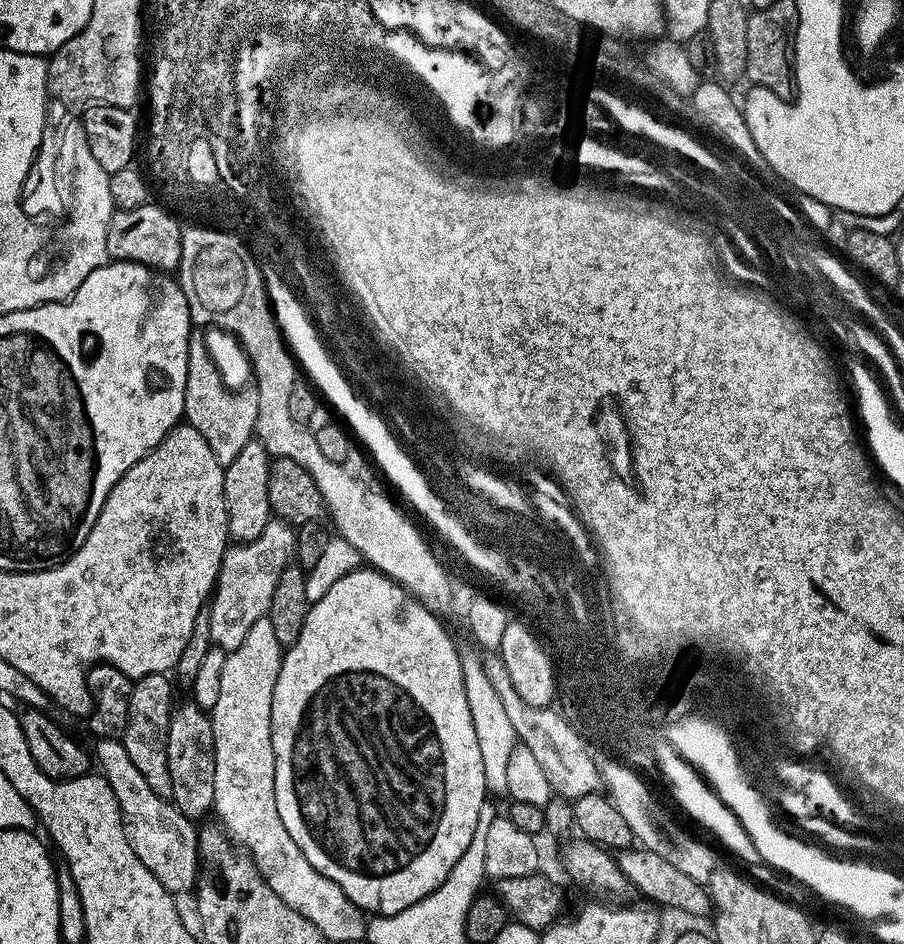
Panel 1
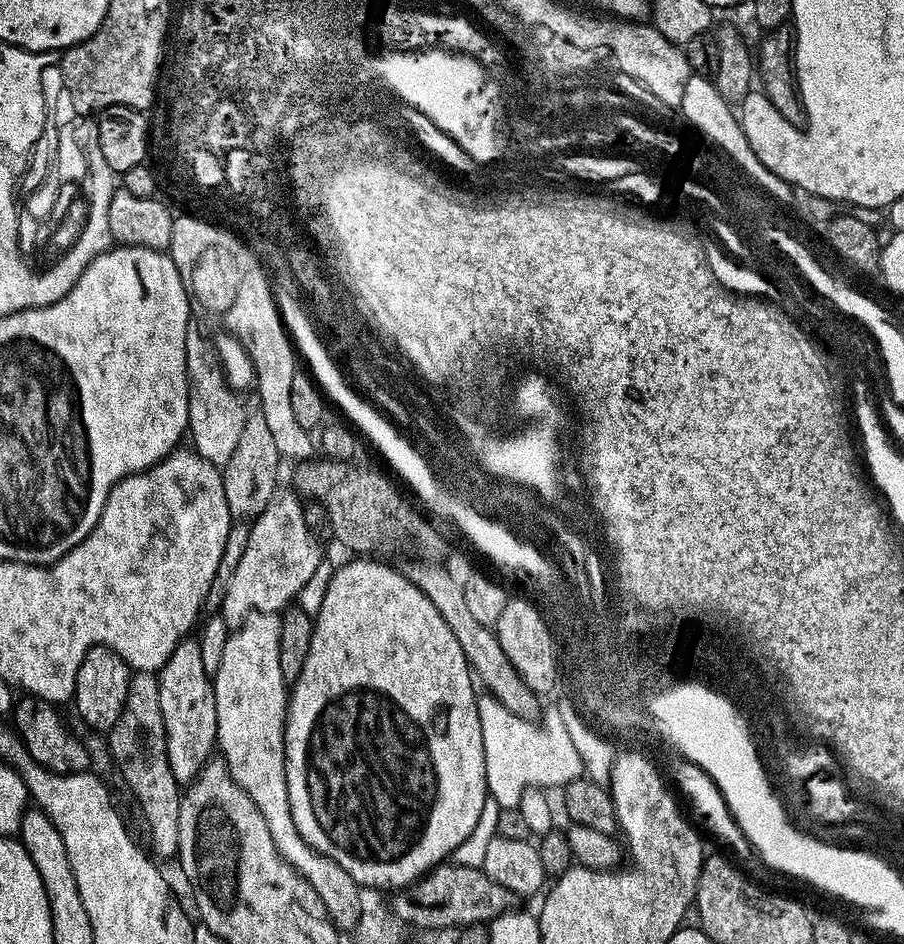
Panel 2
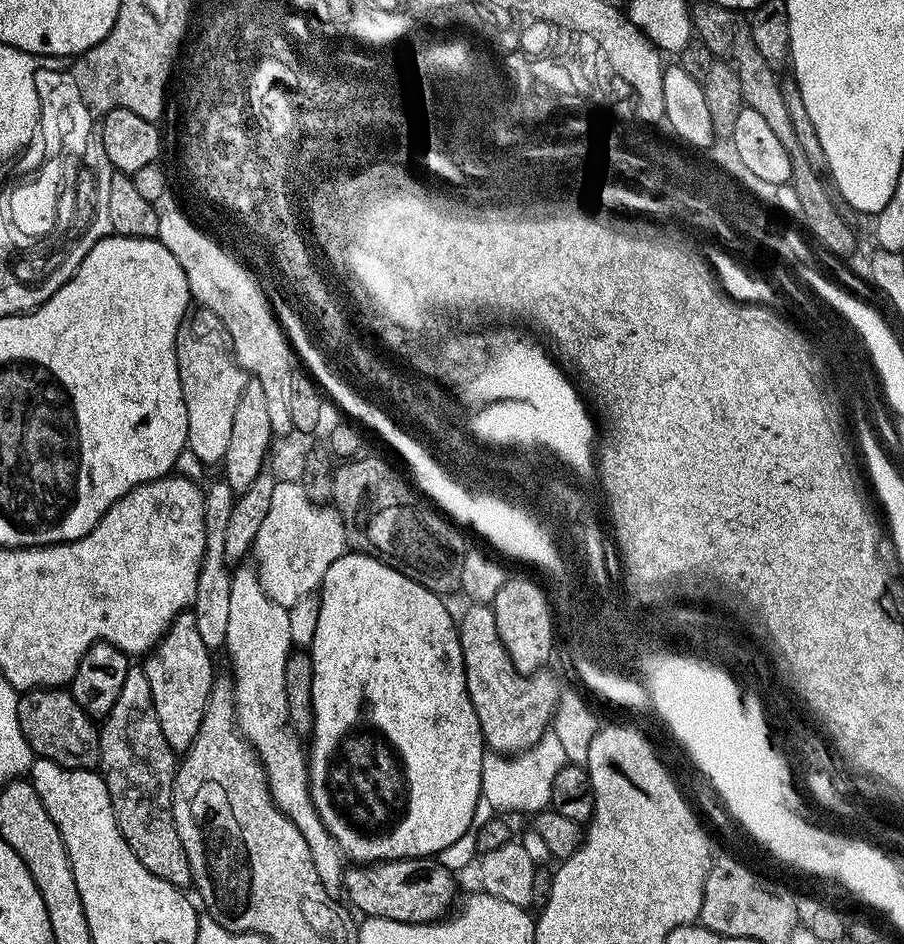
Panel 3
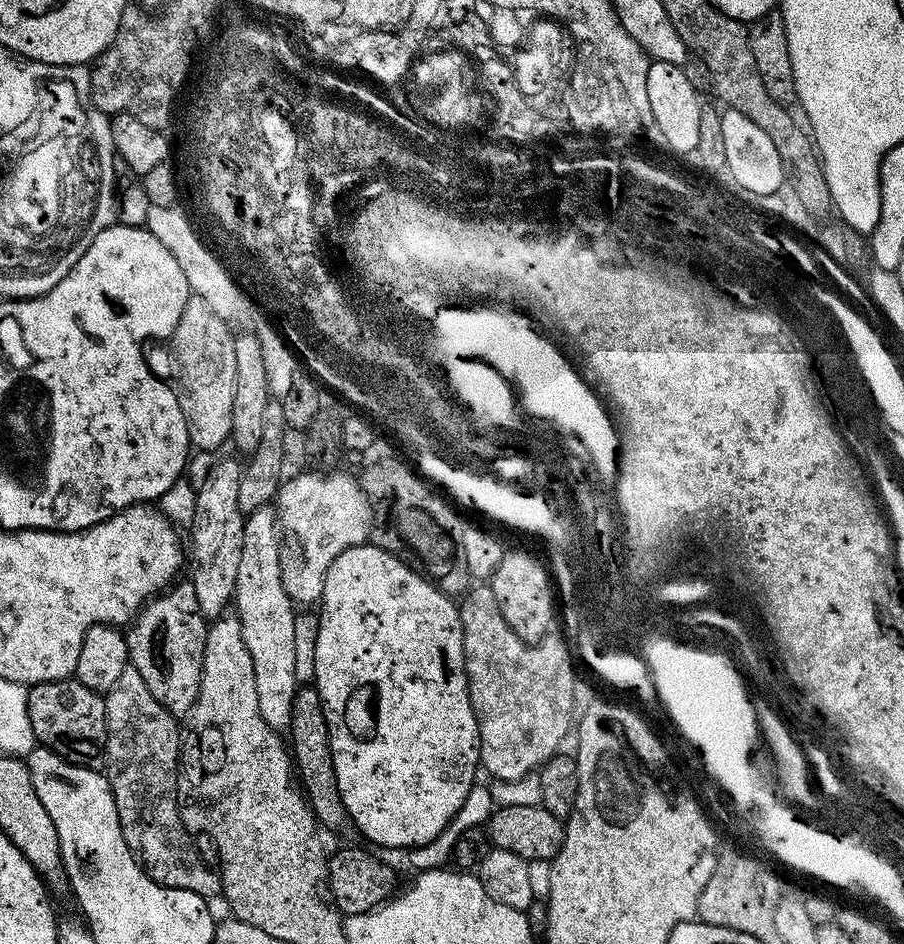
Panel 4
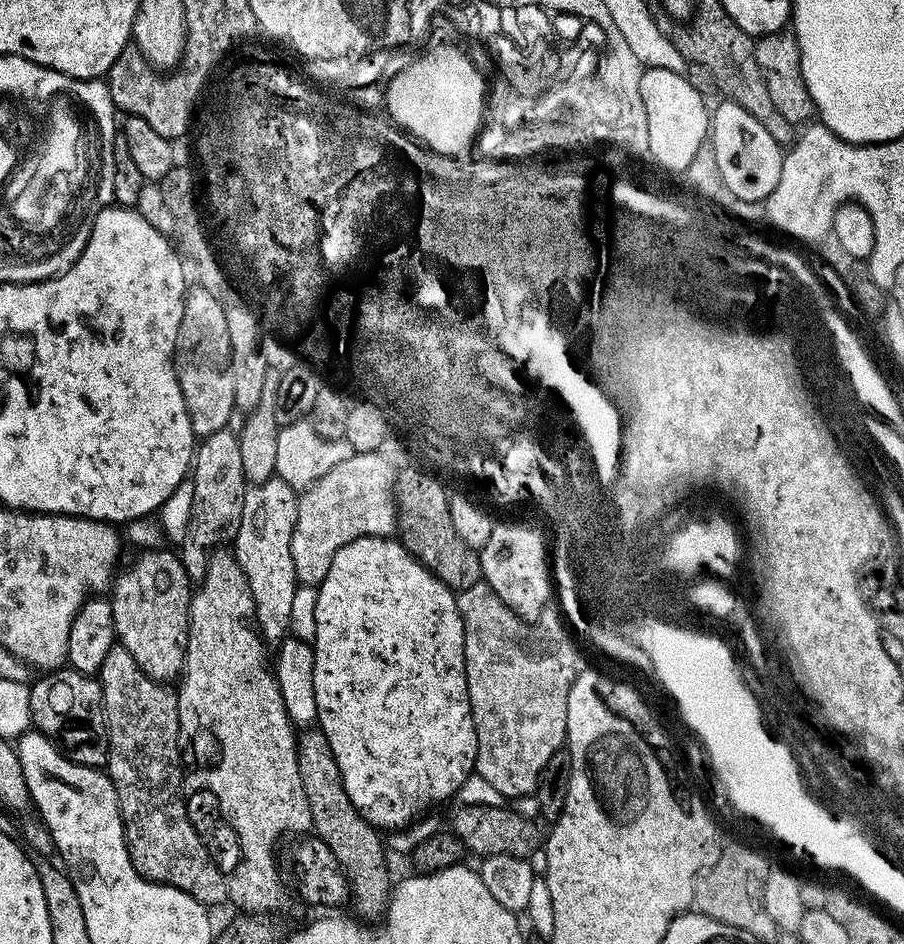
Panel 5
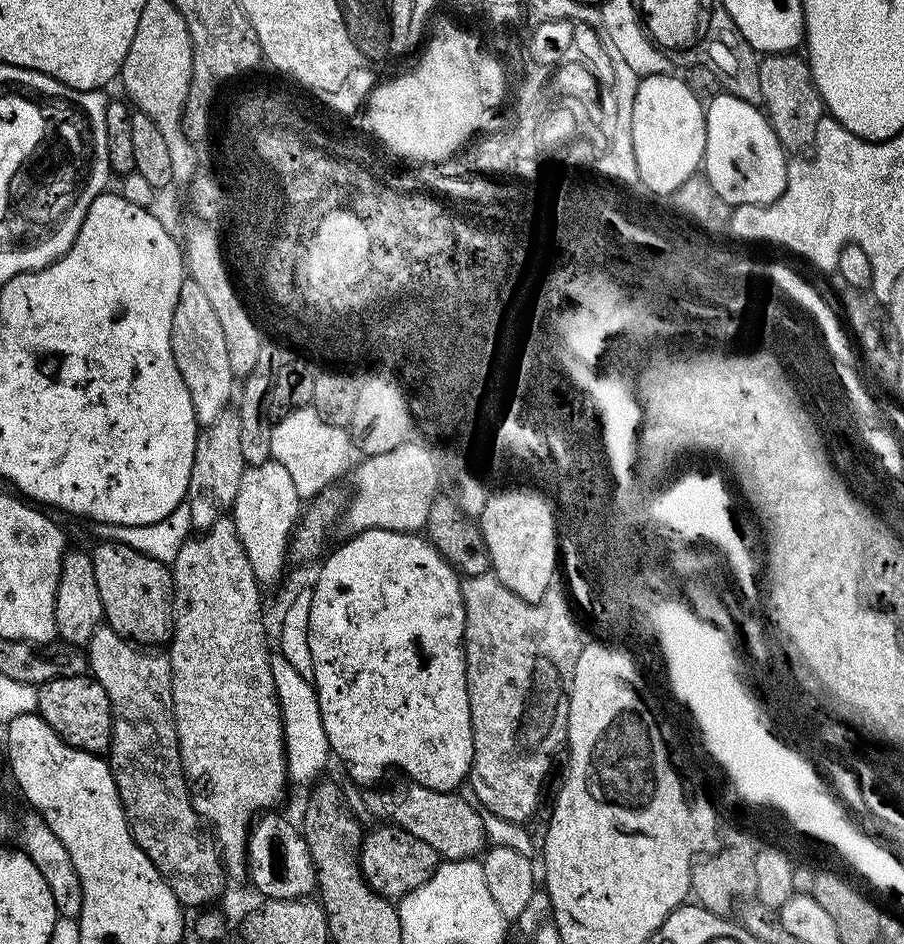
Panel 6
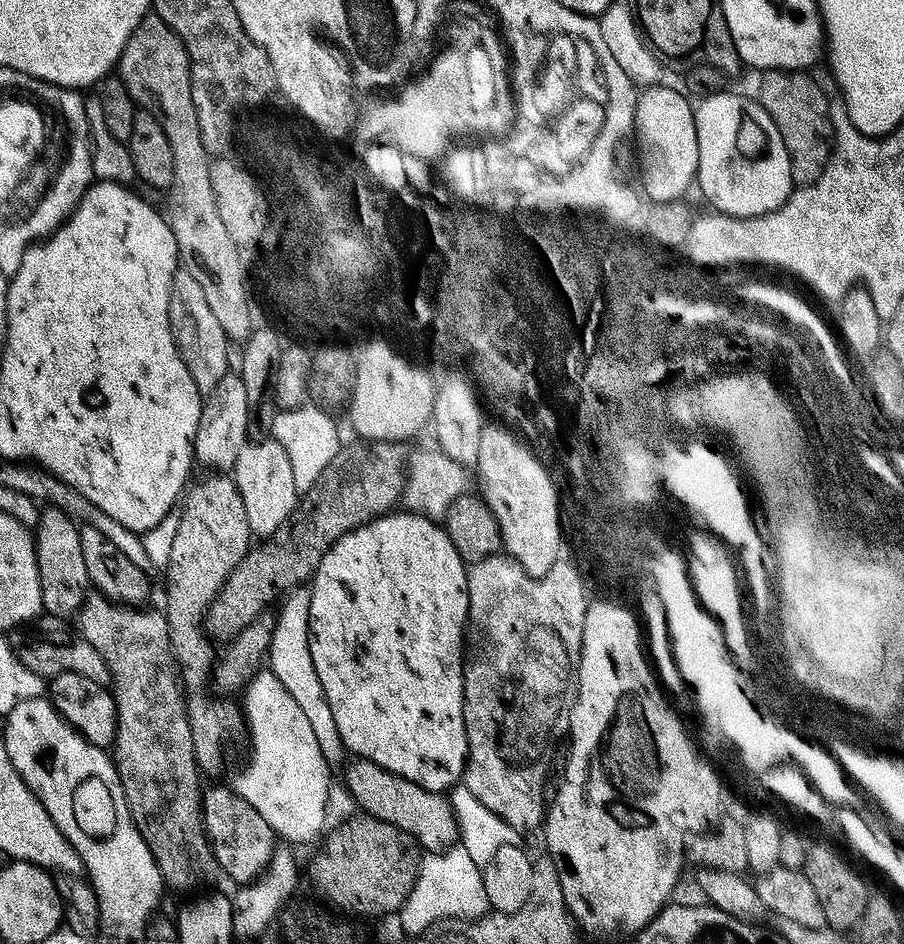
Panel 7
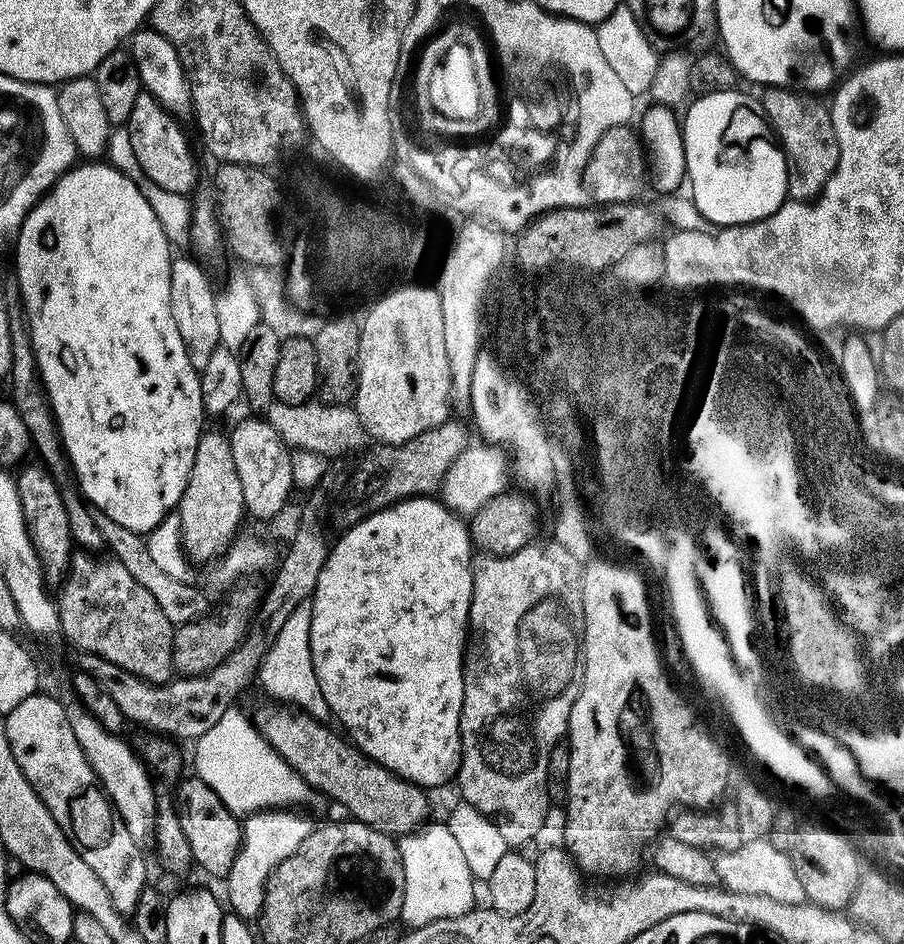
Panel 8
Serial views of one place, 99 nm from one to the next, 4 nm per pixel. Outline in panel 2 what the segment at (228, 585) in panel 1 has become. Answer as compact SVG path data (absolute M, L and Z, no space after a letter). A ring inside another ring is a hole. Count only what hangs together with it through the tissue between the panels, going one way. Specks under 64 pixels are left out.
M277 487L266 510L251 521L246 550L235 567L226 600L220 607L219 615L223 616L228 629L239 628L252 612L276 612L289 607L322 563L320 548L321 541L306 526L301 497L291 487Z

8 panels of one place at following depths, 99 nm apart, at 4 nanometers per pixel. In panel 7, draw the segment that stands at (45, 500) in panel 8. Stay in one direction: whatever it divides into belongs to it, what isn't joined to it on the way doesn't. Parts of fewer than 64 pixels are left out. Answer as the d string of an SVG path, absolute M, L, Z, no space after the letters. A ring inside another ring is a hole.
M60 506L48 508L34 524L36 561L42 590L44 612L52 618L72 618L80 611L90 592L86 561L82 558L82 538L77 521L72 520Z

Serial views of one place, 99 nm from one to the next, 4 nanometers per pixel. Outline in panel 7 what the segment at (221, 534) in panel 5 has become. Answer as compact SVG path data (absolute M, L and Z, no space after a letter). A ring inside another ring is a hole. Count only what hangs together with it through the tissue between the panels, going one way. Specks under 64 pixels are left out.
M229 372L222 382L214 386L203 397L198 418L198 430L194 434L192 455L195 463L204 470L232 470L238 462L238 454L242 454L245 444L249 443L247 436L247 402L245 383L239 373Z

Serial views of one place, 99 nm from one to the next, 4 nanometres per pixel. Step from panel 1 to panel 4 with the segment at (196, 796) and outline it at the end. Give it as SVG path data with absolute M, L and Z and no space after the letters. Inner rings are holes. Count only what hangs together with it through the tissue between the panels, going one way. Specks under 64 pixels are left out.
M188 578L153 596L127 625L129 665L142 674L142 682L146 682L150 694L177 718L187 717L198 698L208 625L202 610L198 610L198 594L194 594L194 586Z

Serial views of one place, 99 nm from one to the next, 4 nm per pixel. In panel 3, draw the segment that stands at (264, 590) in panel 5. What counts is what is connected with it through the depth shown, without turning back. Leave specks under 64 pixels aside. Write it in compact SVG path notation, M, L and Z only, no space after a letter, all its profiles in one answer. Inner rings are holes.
M255 567L235 569L232 572L230 586L230 630L226 630L226 652L232 655L231 679L234 681L234 699L236 702L236 724L245 740L256 750L260 763L264 765L264 773L268 775L268 789L272 800L298 826L302 838L306 838L306 846L310 846L310 856L314 862L314 870L318 870L318 878L322 878L322 886L336 894L343 889L346 860L335 840L326 830L322 818L312 801L308 789L308 757L301 737L297 736L286 710L286 662L294 651L290 638L290 614L278 602L274 602L262 590L260 579L256 577Z

